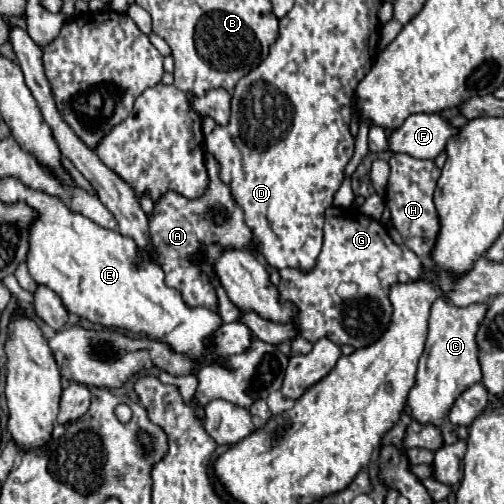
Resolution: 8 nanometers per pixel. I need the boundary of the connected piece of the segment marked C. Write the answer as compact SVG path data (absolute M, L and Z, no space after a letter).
M438 297L432 303L432 313L428 319L428 341L420 357L416 383L408 395L408 405L412 415L420 423L440 425L452 407L454 399L470 385L482 379L482 367L478 361L476 333L486 317L488 303L472 303L468 307L456 307L448 299Z

